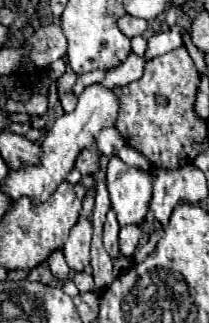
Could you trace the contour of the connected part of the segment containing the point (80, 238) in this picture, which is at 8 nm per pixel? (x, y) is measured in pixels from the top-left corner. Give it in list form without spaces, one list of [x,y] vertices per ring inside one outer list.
[[[83,176],[81,184],[87,190],[83,198],[83,210],[63,246],[65,260],[73,272],[83,272],[89,266],[89,246],[91,246],[91,234],[93,234],[91,214],[93,214],[93,198],[95,198],[95,180],[91,176]]]

